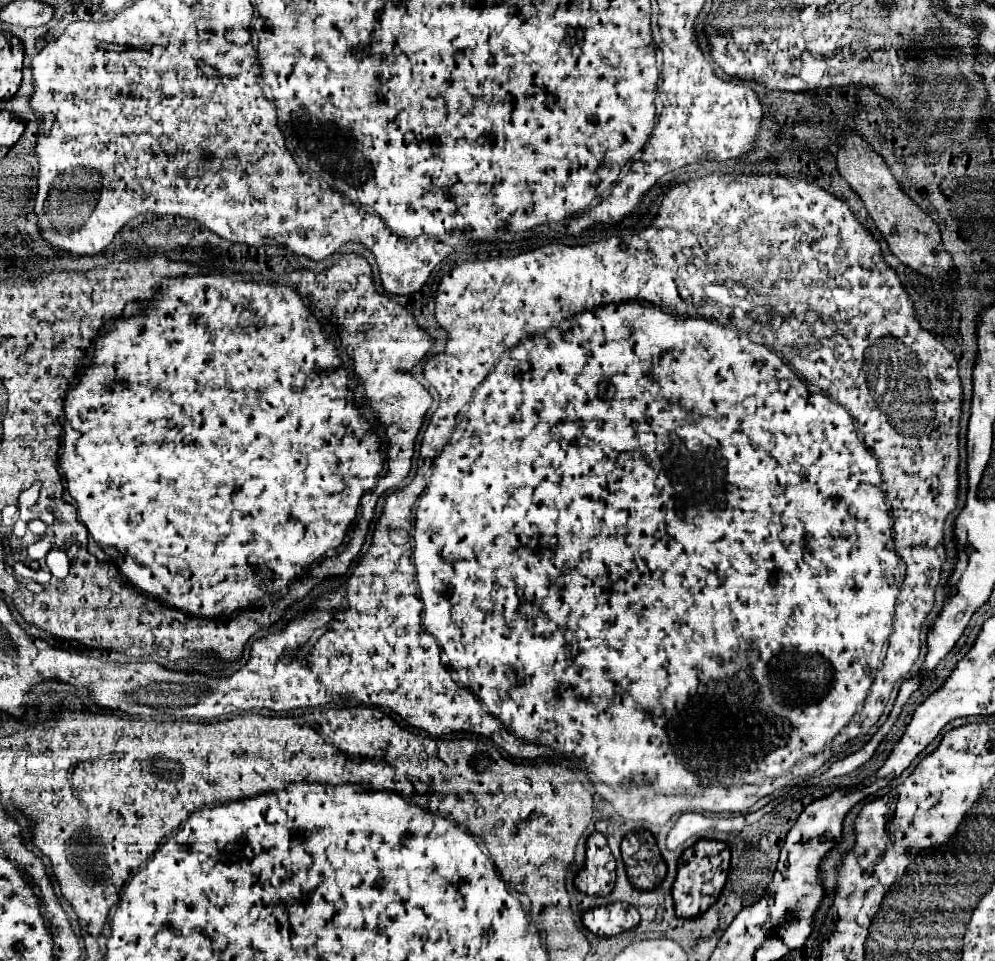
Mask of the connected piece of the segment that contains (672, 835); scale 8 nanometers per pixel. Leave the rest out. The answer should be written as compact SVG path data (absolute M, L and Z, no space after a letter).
M684 813L684 815L678 817L678 821L674 823L674 827L670 829L666 847L672 851L678 845L682 845L686 839L690 839L692 835L698 835L698 833L708 831L712 827L716 829L716 819L704 817L704 815L698 815L698 813Z

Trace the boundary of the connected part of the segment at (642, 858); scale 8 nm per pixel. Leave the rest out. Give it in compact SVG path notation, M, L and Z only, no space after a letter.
M648 829L630 831L622 839L622 859L630 883L636 889L654 889L666 875L666 863L658 851L656 839Z

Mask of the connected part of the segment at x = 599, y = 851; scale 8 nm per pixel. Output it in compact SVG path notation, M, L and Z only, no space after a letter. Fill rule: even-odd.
M594 831L586 841L586 861L574 877L574 885L586 895L606 897L614 889L614 879L616 863L612 851L606 843L606 837Z

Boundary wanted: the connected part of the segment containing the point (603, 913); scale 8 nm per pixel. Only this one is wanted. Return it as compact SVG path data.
M622 901L586 909L582 915L582 923L600 937L612 937L622 931L634 929L634 925L638 925L638 921L640 921L638 909L634 909L632 905L622 903Z

